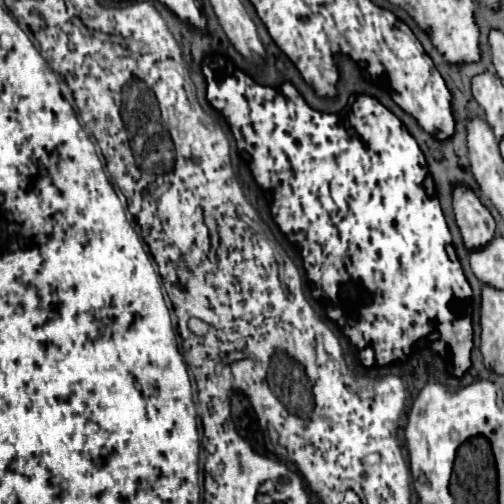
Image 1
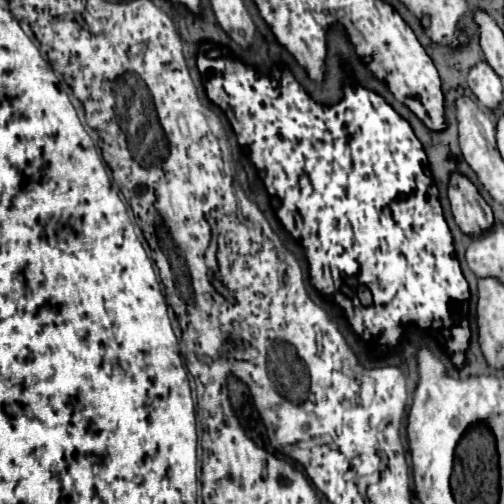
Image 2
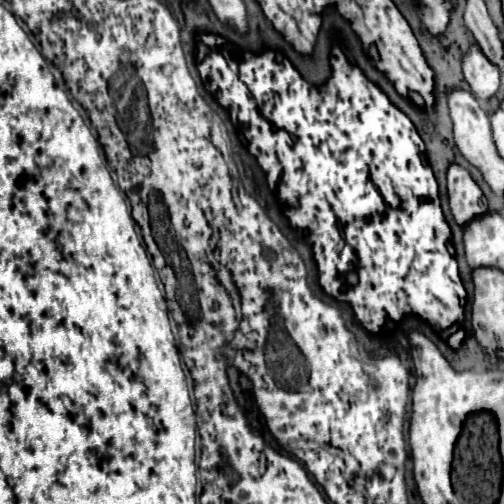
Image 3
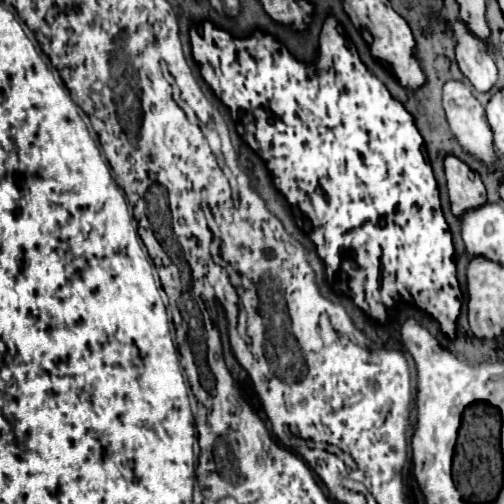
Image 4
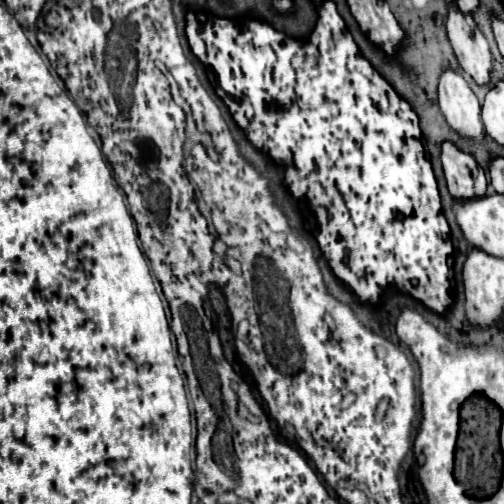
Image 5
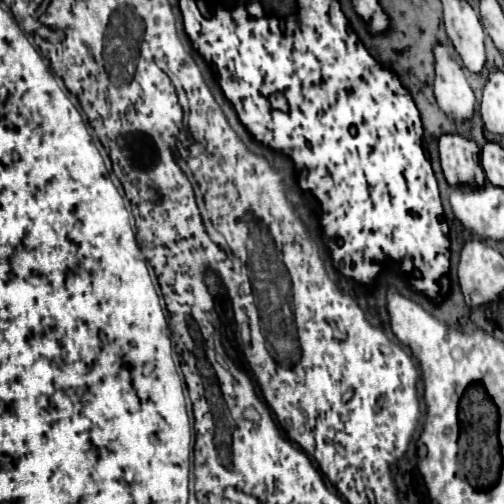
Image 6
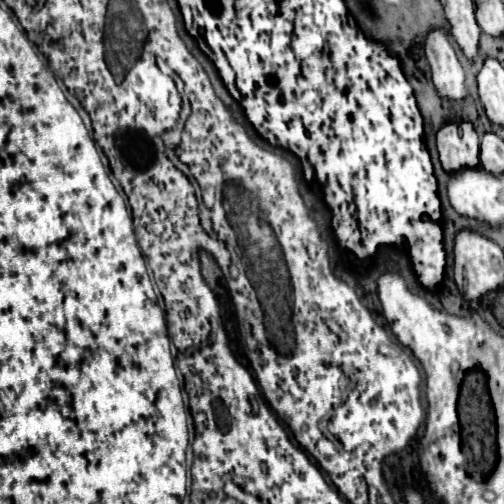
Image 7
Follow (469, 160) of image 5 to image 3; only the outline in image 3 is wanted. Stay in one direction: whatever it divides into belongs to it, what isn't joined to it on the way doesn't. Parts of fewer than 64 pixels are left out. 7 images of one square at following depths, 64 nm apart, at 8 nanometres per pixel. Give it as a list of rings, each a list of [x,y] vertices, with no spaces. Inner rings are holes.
[[[458,164],[448,168],[448,196],[454,220],[460,226],[470,224],[472,220],[488,214],[488,202],[474,182],[474,178]]]

